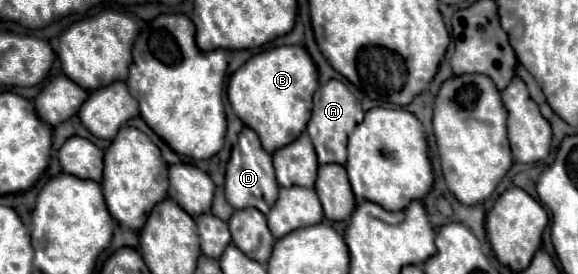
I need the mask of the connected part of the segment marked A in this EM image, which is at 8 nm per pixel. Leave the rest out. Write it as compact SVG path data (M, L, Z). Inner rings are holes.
M331 79L329 83L321 85L313 96L311 119L307 123L307 133L313 141L313 147L321 165L327 163L339 163L343 165L347 161L347 135L349 131L361 123L365 112L361 109L355 95L337 79Z

